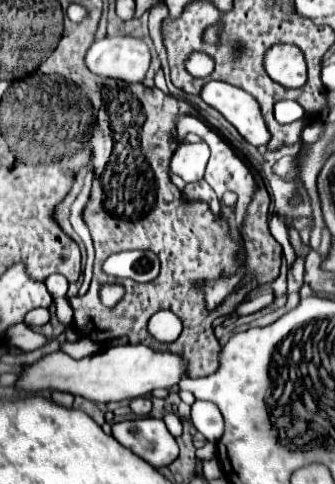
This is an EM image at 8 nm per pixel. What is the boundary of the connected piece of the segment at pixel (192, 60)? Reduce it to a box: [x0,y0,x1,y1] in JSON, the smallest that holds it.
[186,52,214,78]

